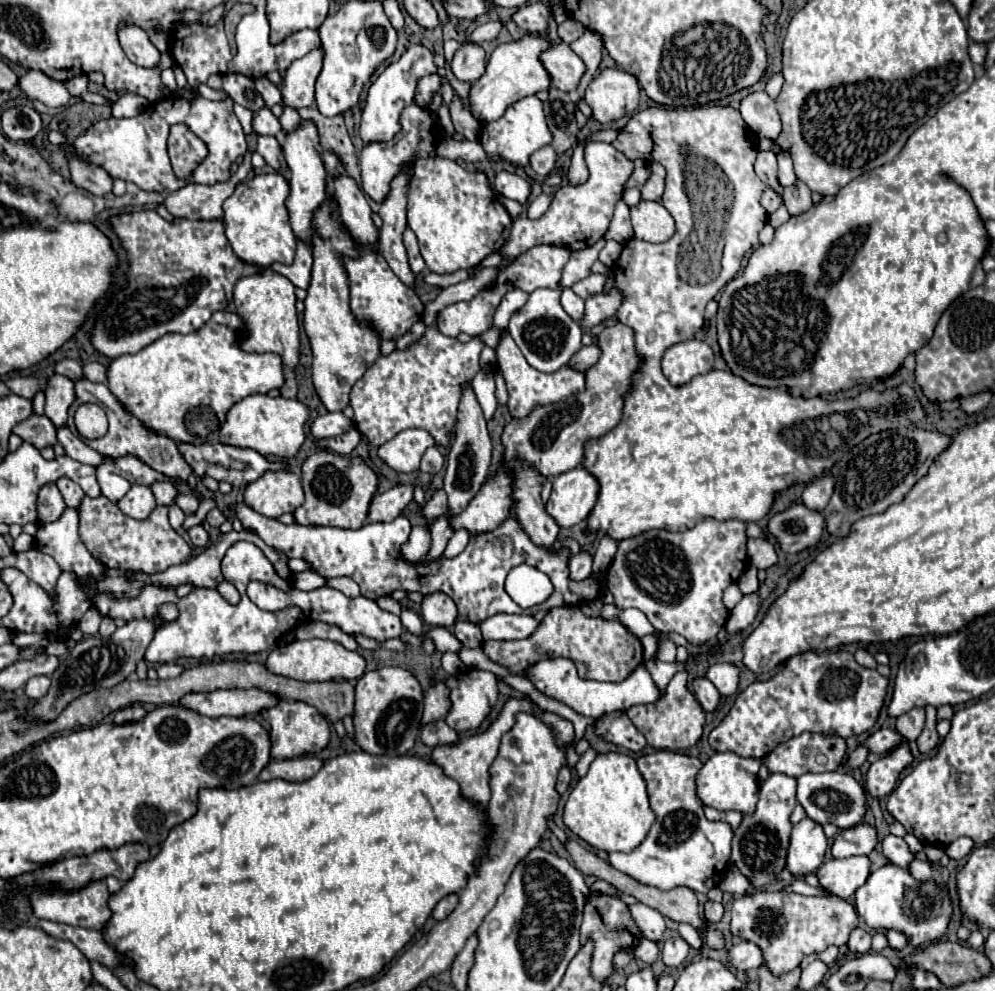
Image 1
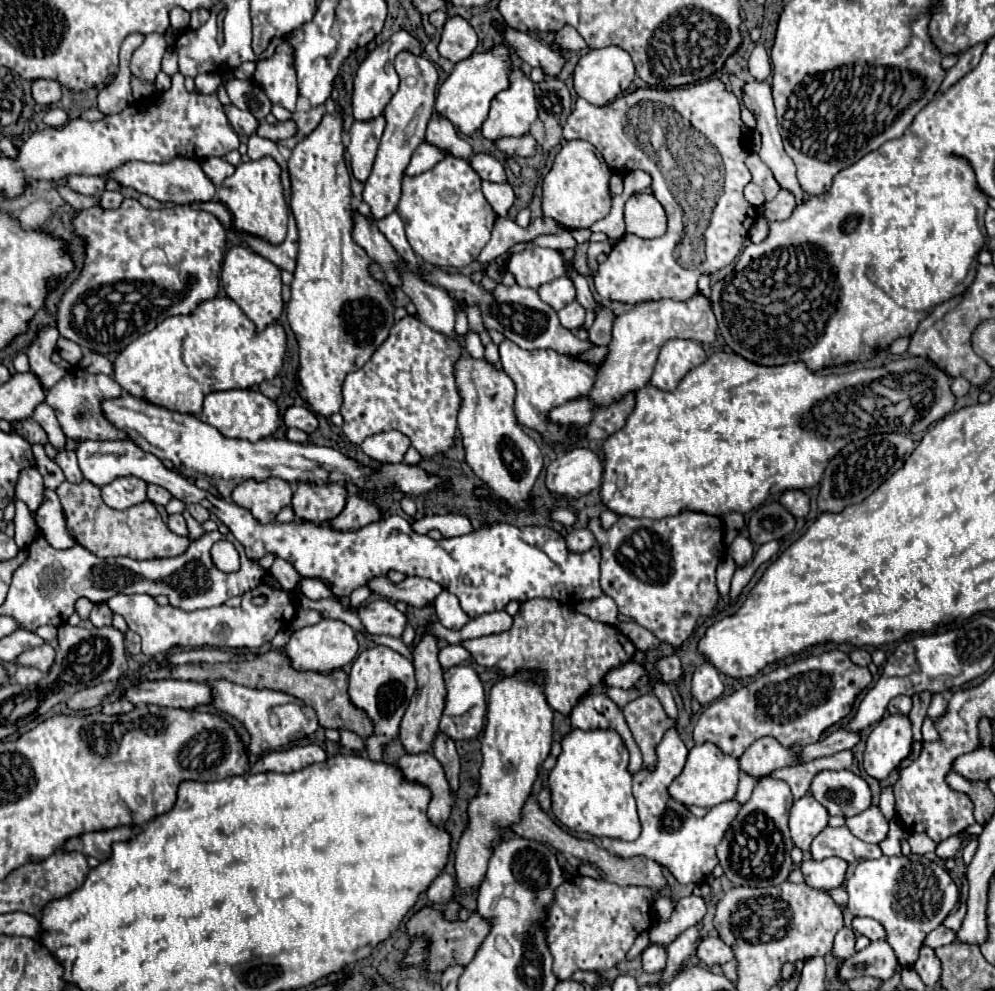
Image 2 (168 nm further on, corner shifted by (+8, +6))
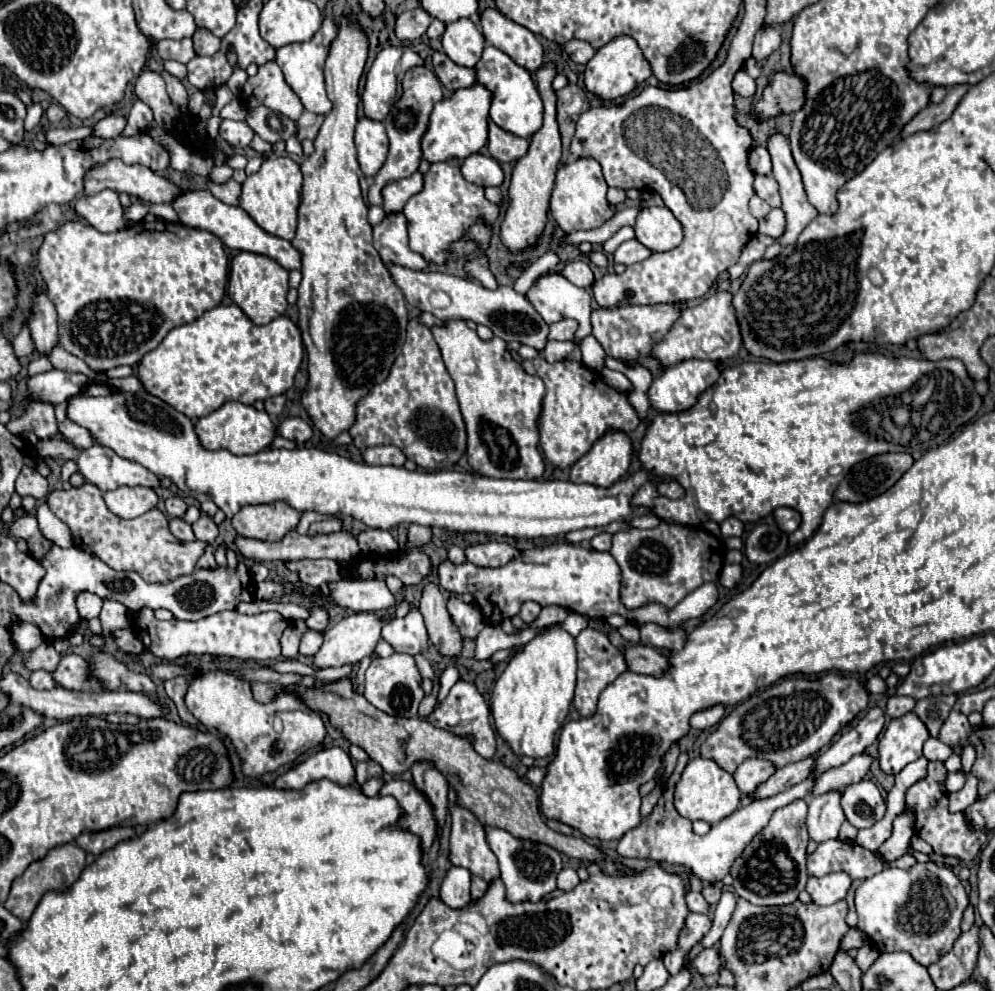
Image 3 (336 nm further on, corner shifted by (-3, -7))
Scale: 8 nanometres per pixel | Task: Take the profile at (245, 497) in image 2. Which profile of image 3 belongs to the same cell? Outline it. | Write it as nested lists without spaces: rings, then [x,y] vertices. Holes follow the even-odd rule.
[[[278,500],[272,504],[242,506],[232,518],[232,526],[240,536],[258,540],[280,540],[288,530],[294,530],[300,512]]]

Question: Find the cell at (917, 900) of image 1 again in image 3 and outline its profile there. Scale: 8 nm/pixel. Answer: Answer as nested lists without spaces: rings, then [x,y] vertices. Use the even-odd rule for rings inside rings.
[[[916,864],[908,870],[886,866],[880,874],[866,878],[856,888],[856,912],[858,912],[858,928],[870,936],[874,946],[880,952],[908,952],[918,964],[930,966],[942,954],[946,954],[954,940],[960,936],[960,922],[964,910],[968,906],[968,894],[954,872],[946,866],[930,864]]]

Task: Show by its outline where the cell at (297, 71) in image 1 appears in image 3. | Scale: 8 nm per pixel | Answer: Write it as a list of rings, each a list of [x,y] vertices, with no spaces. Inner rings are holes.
[[[266,62],[258,68],[256,76],[248,78],[244,92],[240,92],[240,102],[246,102],[248,108],[268,106],[270,110],[288,116],[292,122],[298,122],[304,112],[298,94],[288,86],[276,62]]]

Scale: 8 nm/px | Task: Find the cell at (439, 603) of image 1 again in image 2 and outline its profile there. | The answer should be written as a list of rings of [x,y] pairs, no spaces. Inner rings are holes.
[[[375,577],[367,587],[379,597],[385,597],[389,601],[405,601],[413,607],[429,605],[443,591],[439,583],[423,577],[405,577],[401,583],[393,583],[387,577]]]

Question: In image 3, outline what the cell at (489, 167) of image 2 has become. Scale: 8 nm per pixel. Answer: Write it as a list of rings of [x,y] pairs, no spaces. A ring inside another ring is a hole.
[[[472,154],[462,162],[460,170],[468,182],[482,186],[482,188],[502,186],[502,182],[504,182],[504,172],[502,172],[500,164],[490,156]]]

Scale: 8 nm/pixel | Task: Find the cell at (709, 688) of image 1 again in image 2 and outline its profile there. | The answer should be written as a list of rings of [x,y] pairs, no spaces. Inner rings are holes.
[[[675,653],[659,657],[653,663],[653,669],[659,671],[659,675],[665,683],[677,683],[679,677],[681,677],[681,663],[679,663],[679,657]]]

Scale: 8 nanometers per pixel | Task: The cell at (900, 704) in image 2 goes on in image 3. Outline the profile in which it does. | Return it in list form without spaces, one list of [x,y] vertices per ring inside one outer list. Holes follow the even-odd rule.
[[[890,696],[886,714],[890,718],[900,718],[900,716],[912,712],[914,706],[916,706],[916,700],[914,698],[908,698],[908,696]]]

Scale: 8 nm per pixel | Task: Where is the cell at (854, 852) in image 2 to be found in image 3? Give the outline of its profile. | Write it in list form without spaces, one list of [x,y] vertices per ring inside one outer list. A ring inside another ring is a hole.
[[[828,840],[818,844],[816,852],[808,856],[808,874],[826,876],[830,872],[846,872],[850,878],[870,878],[884,870],[884,860],[876,858],[872,852],[858,848],[852,842]]]

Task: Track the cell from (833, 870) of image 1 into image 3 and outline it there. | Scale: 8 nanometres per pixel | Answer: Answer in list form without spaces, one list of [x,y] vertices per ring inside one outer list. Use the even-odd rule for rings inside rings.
[[[832,872],[832,874],[826,874],[822,878],[812,876],[808,880],[806,890],[812,896],[812,902],[816,902],[820,906],[828,906],[828,904],[834,904],[838,900],[844,900],[850,884],[852,884],[852,878],[848,874]]]

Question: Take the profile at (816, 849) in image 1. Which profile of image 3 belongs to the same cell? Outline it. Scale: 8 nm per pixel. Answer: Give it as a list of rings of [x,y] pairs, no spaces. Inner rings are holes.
[[[828,792],[822,796],[808,796],[808,818],[806,828],[810,838],[816,844],[838,838],[838,830],[842,826],[844,812],[840,808],[840,792]]]

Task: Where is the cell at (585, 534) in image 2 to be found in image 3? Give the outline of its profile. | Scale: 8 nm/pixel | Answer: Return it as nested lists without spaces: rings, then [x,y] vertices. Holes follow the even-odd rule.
[[[598,534],[590,540],[590,546],[598,552],[608,552],[610,550],[610,542],[612,542],[612,534]]]

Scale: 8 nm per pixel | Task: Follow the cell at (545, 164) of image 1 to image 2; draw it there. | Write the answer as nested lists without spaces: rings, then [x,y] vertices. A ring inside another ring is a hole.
[[[525,133],[523,137],[503,137],[493,141],[499,151],[503,151],[509,157],[531,157],[535,155],[535,139]]]

